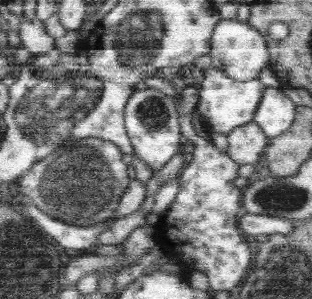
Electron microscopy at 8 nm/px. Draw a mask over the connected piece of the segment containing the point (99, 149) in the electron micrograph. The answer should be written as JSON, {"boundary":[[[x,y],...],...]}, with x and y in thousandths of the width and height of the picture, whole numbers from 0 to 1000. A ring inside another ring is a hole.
{"boundary":[[[285,458],[189,495],[170,522],[131,532],[51,609],[80,656],[196,746],[285,759],[349,739],[413,615],[407,548],[388,535],[385,485]],[[208,502],[208,508],[202,508]]]}

